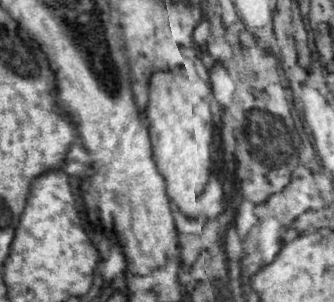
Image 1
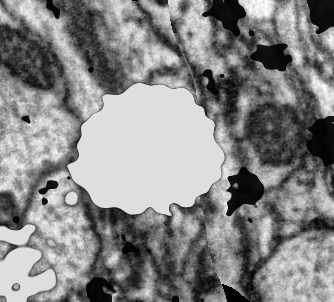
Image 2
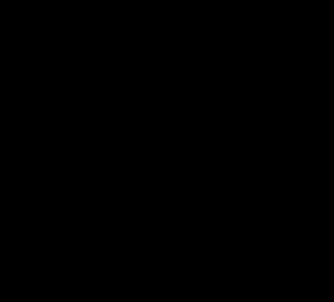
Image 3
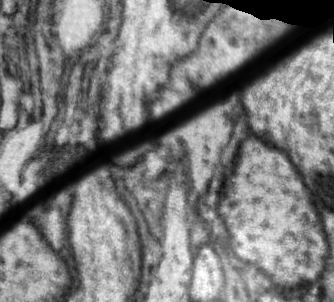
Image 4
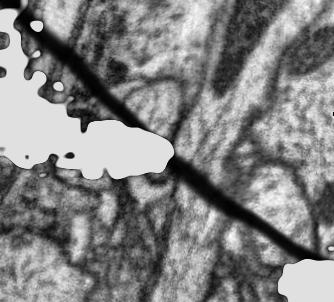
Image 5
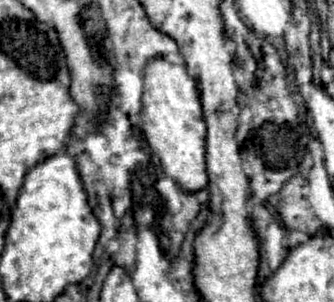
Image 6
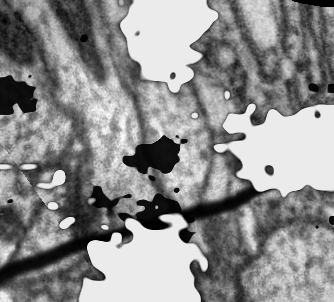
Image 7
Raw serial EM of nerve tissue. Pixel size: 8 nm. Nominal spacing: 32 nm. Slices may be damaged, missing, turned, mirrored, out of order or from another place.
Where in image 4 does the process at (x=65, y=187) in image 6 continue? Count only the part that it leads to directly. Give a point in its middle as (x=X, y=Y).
(x=273, y=223)

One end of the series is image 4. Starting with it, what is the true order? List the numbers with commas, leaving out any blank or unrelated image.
4, 6, 2, 1, 5, 7

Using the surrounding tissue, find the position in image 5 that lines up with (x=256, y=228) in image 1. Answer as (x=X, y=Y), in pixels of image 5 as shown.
(x=94, y=220)

